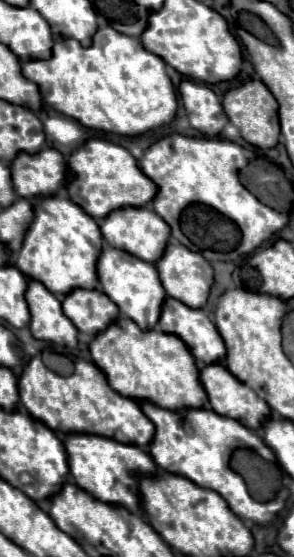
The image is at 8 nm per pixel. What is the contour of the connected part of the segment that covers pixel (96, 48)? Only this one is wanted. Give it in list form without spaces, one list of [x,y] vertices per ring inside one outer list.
[[[102,27],[96,31],[96,41],[90,47],[82,47],[74,39],[56,41],[52,59],[48,61],[26,61],[22,63],[22,73],[26,79],[40,87],[42,99],[56,111],[80,121],[88,129],[110,131],[118,135],[140,135],[170,123],[176,117],[178,97],[176,89],[166,73],[166,63],[162,57],[144,49],[144,45],[128,35],[114,31],[112,27]]]

